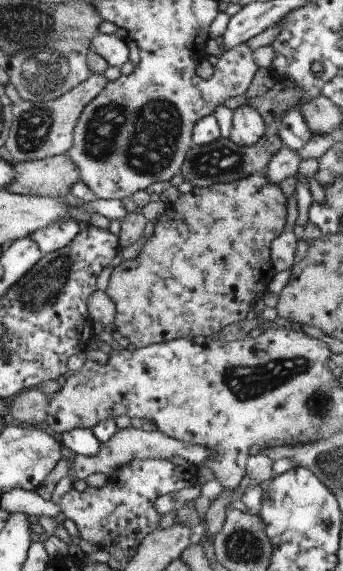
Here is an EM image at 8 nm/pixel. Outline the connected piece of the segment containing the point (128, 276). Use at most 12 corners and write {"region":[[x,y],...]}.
{"region":[[197,187],[106,291],[137,349],[217,336],[275,278],[287,198]]}

